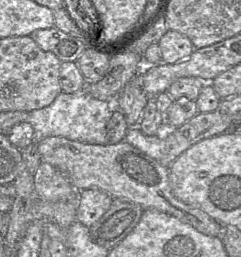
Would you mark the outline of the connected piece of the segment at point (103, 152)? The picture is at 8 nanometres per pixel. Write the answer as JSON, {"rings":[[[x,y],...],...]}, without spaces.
{"rings":[[[52,136],[37,144],[41,162],[47,162],[67,177],[76,191],[98,188],[113,199],[129,199],[144,210],[155,209],[172,215],[197,231],[220,237],[222,224],[205,211],[179,200],[169,180],[169,167],[161,164],[126,141],[116,144],[87,144],[64,137]]]}

